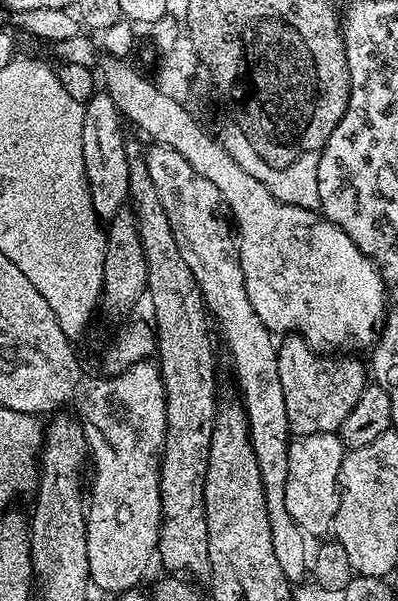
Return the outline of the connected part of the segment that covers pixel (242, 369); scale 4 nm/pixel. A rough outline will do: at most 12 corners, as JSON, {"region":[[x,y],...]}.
{"region":[[145,150],[179,256],[225,341],[267,496],[275,557],[307,574],[284,504],[291,431],[274,335],[247,300],[215,184]]}

